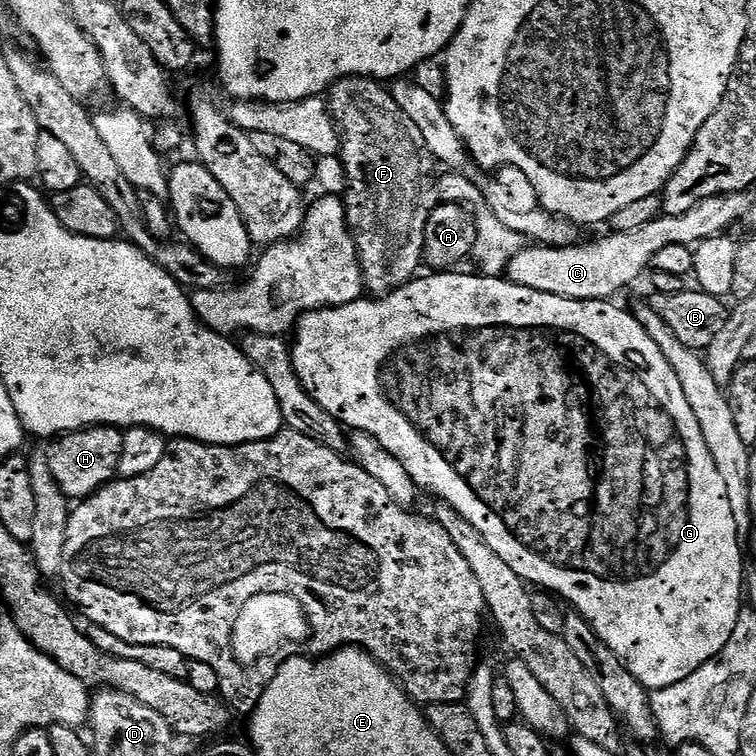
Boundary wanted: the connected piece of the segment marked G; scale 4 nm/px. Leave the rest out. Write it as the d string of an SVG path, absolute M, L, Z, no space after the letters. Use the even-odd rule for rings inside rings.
M440 270L440 271L437 271L437 272L436 272L436 273L435 273L435 274L428 274L428 275L432 275L432 276L424 276L424 275L421 275L421 276L420 276L420 277L419 277L419 278L413 278L413 279L411 279L411 280L409 280L409 281L408 281L408 283L406 283L406 284L404 284L404 285L403 285L403 286L401 286L401 288L395 288L395 289L394 289L394 290L393 290L393 292L389 292L389 293L387 293L387 294L384 294L384 295L381 295L381 296L380 296L380 297L379 297L379 298L368 298L368 299L372 299L372 300L367 300L367 298L361 298L361 299L358 299L358 300L355 300L355 301L354 301L354 302L350 302L350 303L349 303L349 304L342 304L342 305L338 305L338 306L336 306L336 307L335 307L335 308L315 308L315 309L314 309L314 311L312 311L312 312L307 312L307 313L305 313L305 315L304 315L304 316L302 316L302 317L300 317L300 319L299 319L299 320L297 320L297 322L296 322L296 327L295 327L295 329L294 329L294 337L295 337L295 336L296 336L296 344L295 344L295 342L294 342L294 343L293 343L293 344L292 344L292 345L291 345L291 352L292 352L292 358L293 358L293 368L294 368L294 370L295 370L295 371L296 371L296 372L297 372L297 376L298 376L298 378L299 378L299 379L300 379L300 380L301 380L301 384L302 384L302 386L304 386L304 387L305 387L305 390L306 390L306 391L308 391L308 392L309 392L309 394L311 394L311 395L312 395L312 398L313 398L313 401L314 401L314 402L316 402L316 403L317 403L317 404L318 404L318 406L322 406L322 410L326 410L326 414L330 414L330 415L331 415L331 416L333 416L333 418L334 418L334 419L336 419L336 420L339 420L339 421L340 421L340 423L341 423L341 424L343 424L343 425L345 425L345 426L347 426L347 427L348 427L348 428L349 428L349 429L352 429L352 430L357 430L357 431L360 431L360 432L363 432L363 433L365 433L365 434L368 434L368 435L372 435L372 436L373 436L373 437L374 437L374 438L376 438L376 439L377 439L377 440L378 440L378 442L379 442L379 443L380 443L380 444L381 444L381 445L382 445L382 446L383 446L383 447L385 447L385 448L386 448L386 450L388 450L388 451L389 451L389 452L390 452L390 454L392 454L392 455L393 455L393 456L394 456L394 458L396 458L396 459L397 459L397 460L398 460L398 462L400 462L400 463L401 463L401 464L402 464L402 466L404 466L404 467L405 467L405 468L406 468L406 472L407 472L407 473L408 473L408 475L409 475L409 476L410 476L410 478L412 478L412 479L413 479L413 482L414 482L414 483L415 483L415 484L416 484L416 487L417 487L417 489L420 489L420 490L423 490L423 491L424 491L424 488L425 488L425 490L426 490L426 491L428 491L428 492L432 492L432 491L436 491L436 492L437 492L437 494L438 494L438 495L440 495L440 497L439 497L439 499L440 499L440 500L441 500L441 501L443 501L443 503L445 503L445 504L449 504L449 506L450 506L450 507L451 507L451 508L453 508L453 509L454 509L454 511L455 511L455 512L456 512L456 513L458 513L458 514L459 514L459 516L461 516L461 517L462 517L462 518L466 518L466 519L467 519L467 520L469 520L469 521L470 521L470 522L471 522L471 524L472 524L472 525L473 525L473 526L474 526L474 530L478 530L478 531L479 531L479 532L480 532L480 537L481 537L481 538L483 538L483 540L484 540L484 541L485 541L485 542L486 542L486 546L490 546L490 550L494 550L494 554L498 554L498 558L502 558L502 562L506 562L506 563L507 563L507 564L508 564L508 565L509 565L509 566L510 566L510 570L514 570L514 574L518 574L518 575L519 575L519 576L521 576L521 577L522 577L522 578L523 578L523 580L525 580L525 581L526 581L526 582L527 582L527 583L528 583L528 584L529 584L529 585L532 585L532 586L535 586L535 584L541 584L541 586L542 586L542 587L544 587L544 588L549 588L549 590L550 590L550 591L552 591L552 592L557 592L557 594L558 594L558 595L560 595L560 596L561 596L561 598L562 598L562 599L564 599L564 600L569 600L569 602L570 602L570 603L572 603L572 604L570 604L570 605L571 605L571 607L572 607L572 608L573 608L573 609L575 609L575 611L578 611L578 612L580 612L580 613L581 613L581 615L583 615L583 616L584 616L584 618L585 618L585 620L586 620L586 622L588 622L588 623L589 623L589 624L590 624L590 626L591 626L591 627L592 627L592 628L593 628L593 629L594 629L594 630L595 630L595 631L596 631L596 632L597 632L597 636L598 636L598 638L600 638L600 639L601 639L601 640L602 640L602 642L604 642L604 643L605 643L605 644L606 644L606 646L608 646L608 647L609 647L609 648L610 648L610 650L612 650L612 651L613 651L613 652L614 652L614 654L616 654L616 655L617 655L617 656L618 656L618 658L620 658L620 659L621 659L621 662L622 662L622 663L624 663L624 664L625 664L625 665L626 665L626 667L628 667L628 668L629 668L629 670L630 670L630 672L631 672L631 674L632 674L632 675L633 675L633 676L634 676L634 678L636 678L636 679L637 679L637 680L638 680L638 682L640 682L640 683L642 683L642 684L644 684L644 686L645 686L645 688L646 688L646 689L648 689L648 690L655 690L655 689L658 689L658 688L665 688L665 687L666 687L666 686L674 686L674 682L682 682L682 678L690 678L690 674L694 674L694 670L698 670L698 669L699 669L699 668L700 668L700 667L702 667L702 666L703 666L703 665L704 665L704 664L705 664L705 663L706 663L706 662L710 662L710 658L714 658L714 657L715 657L715 656L716 656L716 655L717 655L717 654L719 654L719 652L720 652L720 651L721 651L721 650L722 650L722 646L726 646L726 642L730 642L730 634L734 634L734 626L738 626L738 614L739 614L739 613L740 613L740 610L741 610L741 607L742 607L742 601L743 601L743 600L744 600L744 599L745 599L745 596L746 596L746 585L745 585L745 583L744 583L744 569L745 569L745 567L746 567L746 559L745 559L745 560L744 560L744 552L743 552L743 550L742 550L742 549L740 549L740 544L742 544L742 538L741 538L741 536L740 536L740 535L739 535L739 534L738 534L738 526L734 526L734 514L733 514L733 512L732 512L732 511L730 511L730 502L729 502L729 501L728 501L728 498L727 498L727 495L726 495L726 482L722 482L722 478L721 478L721 477L720 477L720 476L719 476L719 475L718 475L718 470L717 470L717 469L716 469L716 468L715 468L715 466L714 466L714 458L710 458L710 450L706 450L706 441L704 441L704 439L702 439L702 430L701 430L701 428L699 428L699 426L698 426L698 418L694 418L694 410L690 410L690 402L686 402L686 394L682 394L682 382L678 382L678 374L674 374L674 370L673 370L673 369L672 369L672 367L671 367L671 366L670 366L670 362L666 362L666 358L665 358L665 357L664 357L664 355L663 355L663 354L662 354L662 350L658 350L658 346L657 346L657 345L656 345L656 343L655 343L655 342L654 342L654 338L650 338L650 334L649 334L649 333L648 333L648 331L647 331L647 330L645 330L645 329L644 329L644 328L643 328L643 326L641 326L641 324L640 324L640 323L638 323L638 322L637 322L637 321L636 321L636 318L635 318L635 315L633 315L633 313L632 313L632 312L631 312L631 311L629 311L629 312L623 312L623 310L622 310L622 309L620 309L620 308L619 308L619 306L618 306L618 305L616 305L616 304L612 304L612 303L616 303L616 302L609 302L609 301L608 301L608 300L571 300L571 299L570 299L570 298L562 298L562 297L561 297L561 296L555 296L555 295L554 295L554 294L542 294L542 293L541 293L541 292L539 292L539 291L538 291L538 290L530 290L530 289L529 289L529 288L527 288L527 287L526 287L526 286L518 286L518 285L517 285L517 284L513 284L513 283L512 283L512 281L511 281L511 280L509 280L509 279L507 279L507 278L501 278L501 277L499 277L499 276L486 276L486 275L483 275L483 274L475 274L475 275L476 275L476 276L471 276L471 274L470 274L470 273L468 273L468 272L460 272L460 271L464 271L464 270Z

